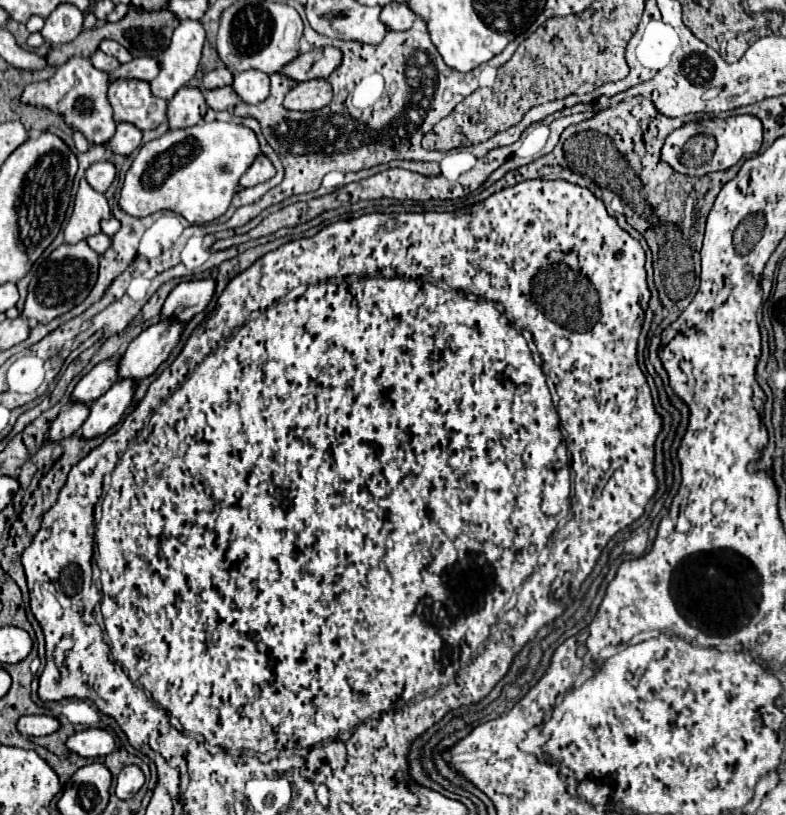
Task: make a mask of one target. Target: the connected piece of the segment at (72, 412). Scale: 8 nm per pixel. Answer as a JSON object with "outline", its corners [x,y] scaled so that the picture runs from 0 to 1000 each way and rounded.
{"outline":[[[92,493],[89,501],[81,501],[74,508],[74,513],[66,518],[61,540],[76,542],[76,540],[92,535],[109,518],[112,508],[115,508],[115,498],[112,496],[107,496],[107,493]]]}

